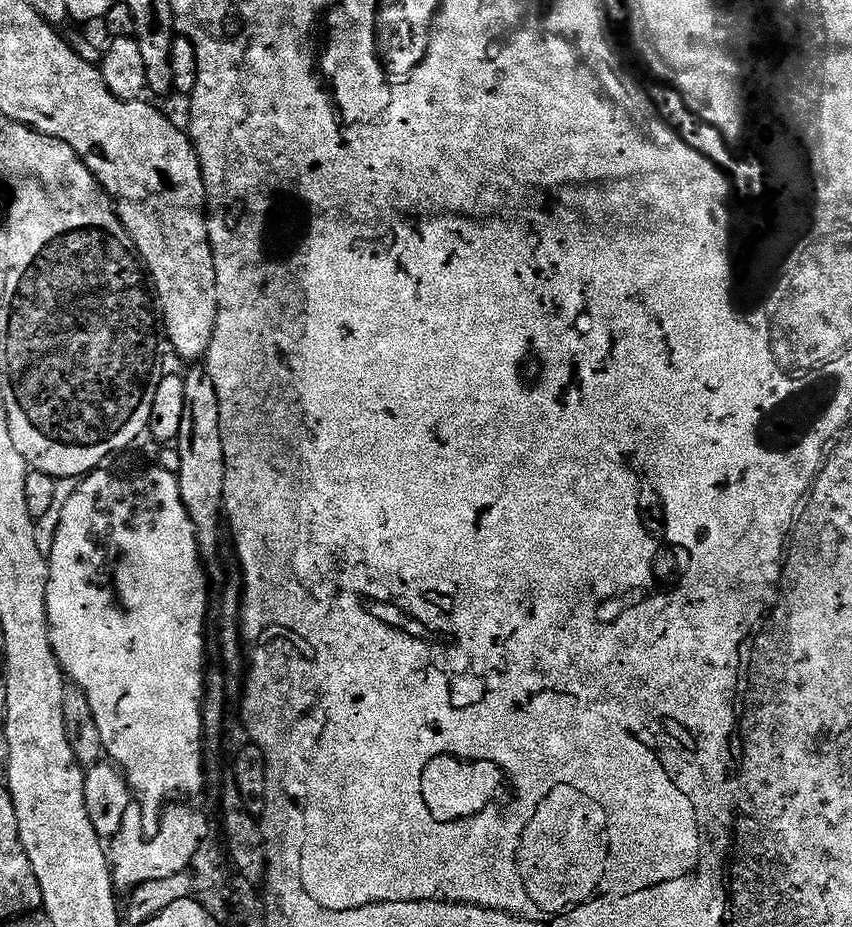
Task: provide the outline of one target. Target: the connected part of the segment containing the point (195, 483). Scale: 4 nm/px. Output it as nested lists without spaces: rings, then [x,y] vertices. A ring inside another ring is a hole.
[[[192,366],[189,372],[183,373],[184,390],[186,394],[186,404],[182,410],[182,430],[178,434],[178,438],[174,442],[174,448],[180,451],[180,468],[178,467],[178,479],[180,482],[180,493],[182,494],[182,502],[186,506],[186,514],[190,514],[190,522],[194,524],[194,534],[196,541],[200,547],[200,559],[209,562],[220,552],[220,524],[222,528],[222,513],[224,512],[224,483],[226,482],[226,466],[224,465],[224,447],[222,446],[222,426],[220,425],[220,407],[218,406],[218,390],[214,390],[214,382],[210,378],[210,374],[203,367]]]

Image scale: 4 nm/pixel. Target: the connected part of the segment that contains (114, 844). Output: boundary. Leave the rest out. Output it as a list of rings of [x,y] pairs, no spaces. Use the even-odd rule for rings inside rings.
[[[180,806],[165,807],[160,817],[160,826],[149,839],[153,839],[149,844],[144,844],[143,838],[145,839],[145,837],[139,831],[137,831],[138,833],[132,832],[132,824],[128,822],[122,826],[122,830],[117,836],[112,837],[110,841],[110,867],[112,869],[112,879],[117,889],[131,890],[140,884],[154,882],[158,878],[170,878],[189,867],[190,847],[188,848],[188,843],[192,840],[192,812],[188,808],[176,807]]]

